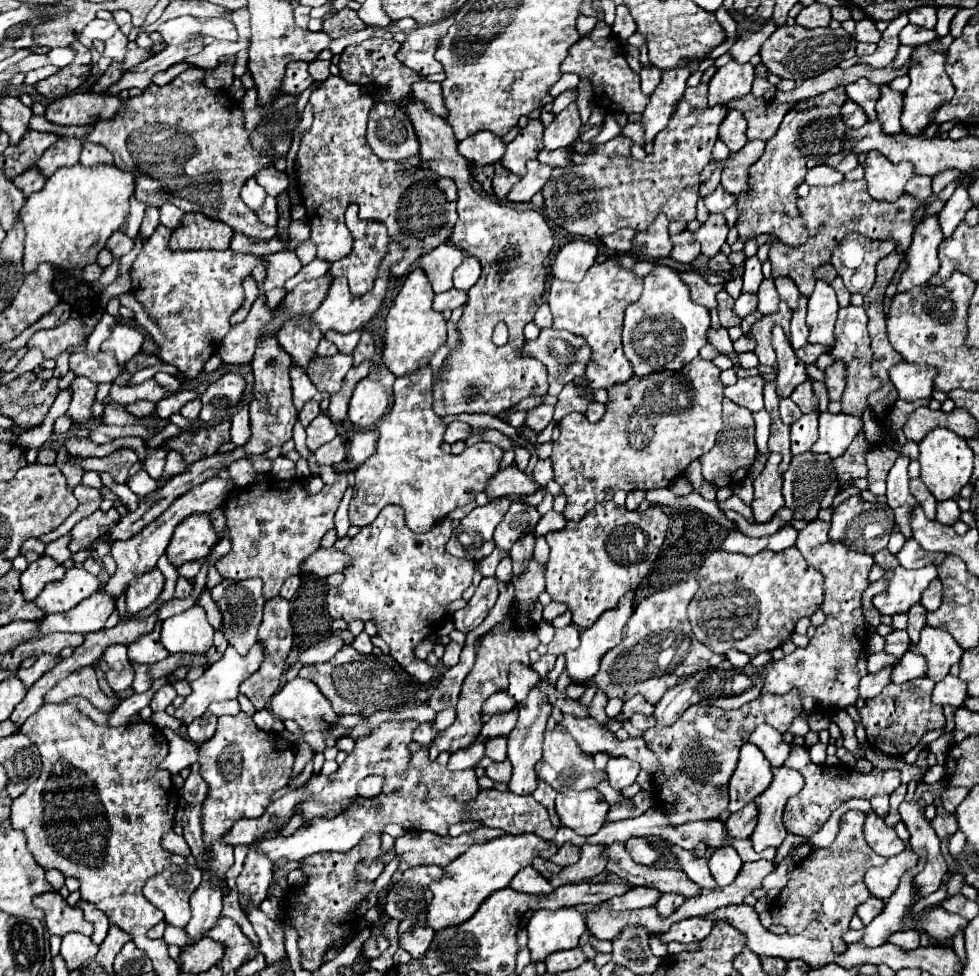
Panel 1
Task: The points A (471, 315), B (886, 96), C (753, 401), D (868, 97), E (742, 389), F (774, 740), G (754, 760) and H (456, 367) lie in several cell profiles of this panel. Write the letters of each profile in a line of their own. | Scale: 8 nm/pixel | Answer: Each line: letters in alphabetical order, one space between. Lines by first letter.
A H
B
C E
D
F
G

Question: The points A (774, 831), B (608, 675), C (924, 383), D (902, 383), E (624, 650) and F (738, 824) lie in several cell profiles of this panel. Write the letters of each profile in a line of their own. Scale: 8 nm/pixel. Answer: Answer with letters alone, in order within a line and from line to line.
A
B E
C D
F

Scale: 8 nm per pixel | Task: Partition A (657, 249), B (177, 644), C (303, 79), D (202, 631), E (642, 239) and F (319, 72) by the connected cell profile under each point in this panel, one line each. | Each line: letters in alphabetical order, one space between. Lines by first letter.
A E
B D
C
F

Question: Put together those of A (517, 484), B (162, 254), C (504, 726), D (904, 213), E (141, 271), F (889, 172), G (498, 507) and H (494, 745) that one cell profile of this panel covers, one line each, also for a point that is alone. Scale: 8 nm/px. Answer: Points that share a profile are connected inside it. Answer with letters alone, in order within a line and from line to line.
A
B E
C
D
F
G
H

